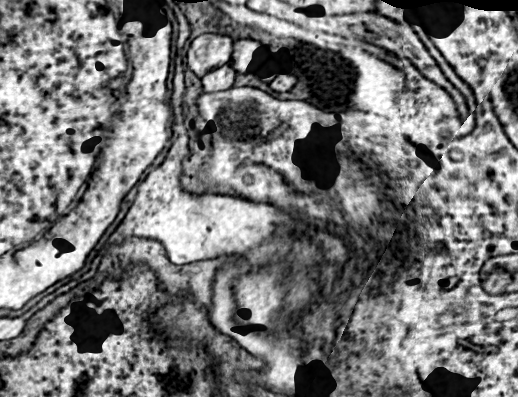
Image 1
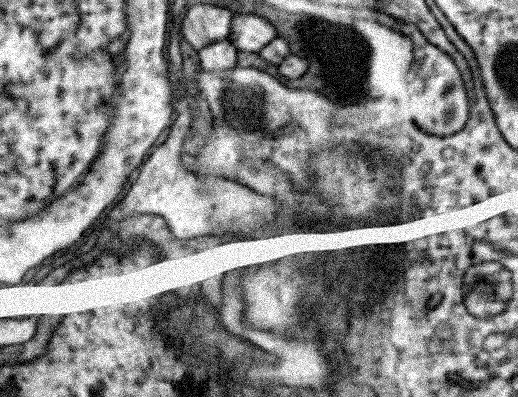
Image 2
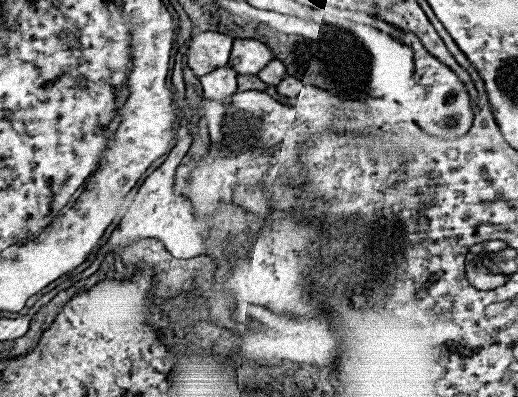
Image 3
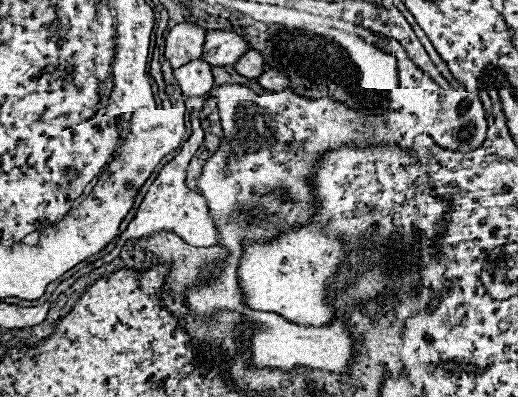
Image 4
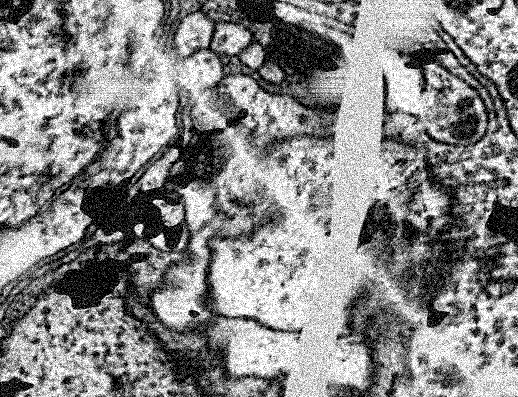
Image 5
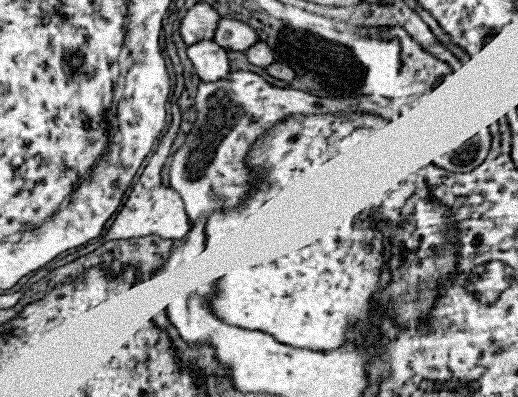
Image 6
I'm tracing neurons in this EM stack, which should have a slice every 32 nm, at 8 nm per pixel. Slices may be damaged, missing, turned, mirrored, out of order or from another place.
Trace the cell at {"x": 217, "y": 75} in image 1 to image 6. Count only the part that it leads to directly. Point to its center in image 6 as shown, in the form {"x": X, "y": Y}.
{"x": 210, "y": 60}

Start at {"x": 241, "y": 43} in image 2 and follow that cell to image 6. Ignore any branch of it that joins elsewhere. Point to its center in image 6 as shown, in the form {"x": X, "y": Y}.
{"x": 234, "y": 36}

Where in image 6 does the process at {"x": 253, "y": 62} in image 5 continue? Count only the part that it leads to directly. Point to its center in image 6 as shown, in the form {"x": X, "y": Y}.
{"x": 261, "y": 57}

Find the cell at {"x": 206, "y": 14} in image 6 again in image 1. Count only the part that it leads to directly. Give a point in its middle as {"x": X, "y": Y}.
{"x": 209, "y": 52}

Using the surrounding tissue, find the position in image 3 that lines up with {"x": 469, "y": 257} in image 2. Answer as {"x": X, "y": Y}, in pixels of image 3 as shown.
{"x": 473, "y": 237}

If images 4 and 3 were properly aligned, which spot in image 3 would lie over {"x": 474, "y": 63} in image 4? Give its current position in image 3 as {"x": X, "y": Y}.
{"x": 493, "y": 53}

